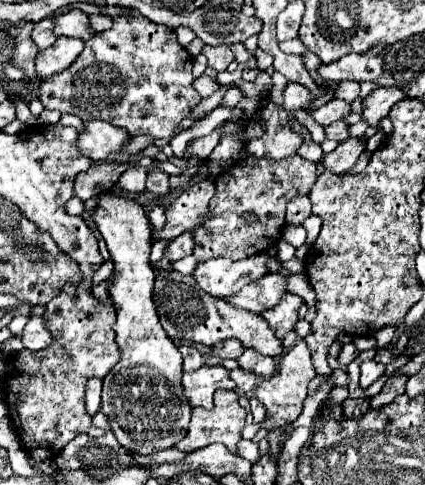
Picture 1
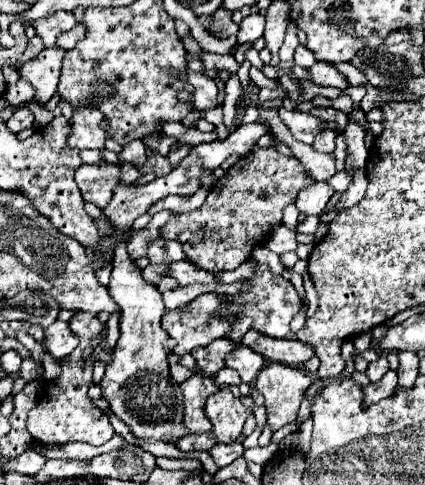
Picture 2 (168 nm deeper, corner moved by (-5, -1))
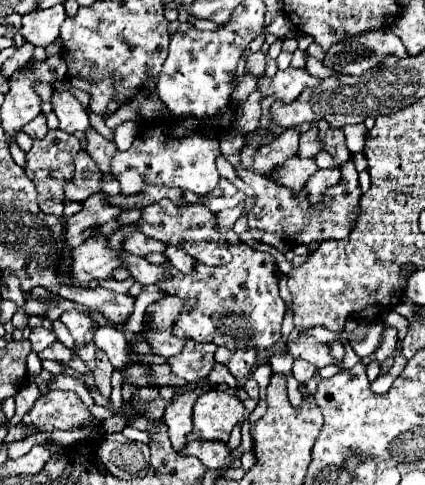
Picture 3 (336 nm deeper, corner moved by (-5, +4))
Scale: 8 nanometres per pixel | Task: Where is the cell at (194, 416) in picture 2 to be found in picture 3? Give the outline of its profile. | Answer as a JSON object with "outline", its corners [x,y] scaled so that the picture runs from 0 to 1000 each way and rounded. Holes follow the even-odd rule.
{"outline":[[[480,784],[456,808],[419,816],[419,821],[405,829],[405,837],[391,841],[386,866],[391,866],[391,874],[395,874],[395,899],[400,899],[405,924],[409,924],[414,932],[424,932],[424,928],[438,920],[438,895],[452,887],[452,837],[456,837],[456,825],[461,825],[475,808],[489,808],[489,804],[494,804],[489,784]]]}

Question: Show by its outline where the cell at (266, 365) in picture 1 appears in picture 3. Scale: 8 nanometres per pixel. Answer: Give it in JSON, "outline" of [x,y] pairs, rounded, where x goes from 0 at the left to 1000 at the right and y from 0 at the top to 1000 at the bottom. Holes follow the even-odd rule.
{"outline":[[[513,718],[504,742],[527,751],[551,779],[584,779],[602,759],[602,722],[551,722],[536,726],[532,718]]]}

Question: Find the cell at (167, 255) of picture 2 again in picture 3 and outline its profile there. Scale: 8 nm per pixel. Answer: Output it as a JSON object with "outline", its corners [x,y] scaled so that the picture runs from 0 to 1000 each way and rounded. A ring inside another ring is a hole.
{"outline":[[[306,478],[306,482],[292,482],[292,499],[287,499],[287,511],[306,524],[320,524],[320,528],[344,528],[353,520],[386,520],[391,515],[391,503],[372,499],[372,495],[358,495],[358,491],[344,491],[334,478]]]}

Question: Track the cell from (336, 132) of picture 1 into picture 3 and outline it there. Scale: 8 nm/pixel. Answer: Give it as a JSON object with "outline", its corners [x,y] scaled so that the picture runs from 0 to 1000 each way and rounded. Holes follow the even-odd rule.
{"outline":[[[734,256],[725,272],[706,276],[706,293],[701,293],[701,313],[696,313],[696,322],[706,322],[706,326],[734,326],[734,322],[744,322],[753,309],[758,309],[758,305],[753,305],[753,297],[748,297],[748,268],[744,268],[744,260]]]}

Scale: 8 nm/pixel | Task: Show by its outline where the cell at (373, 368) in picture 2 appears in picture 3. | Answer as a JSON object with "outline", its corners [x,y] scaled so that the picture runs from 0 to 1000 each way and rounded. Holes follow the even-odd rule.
{"outline":[[[913,676],[913,680],[904,680],[904,697],[894,701],[889,722],[880,726],[880,738],[885,738],[889,746],[904,746],[913,734],[927,730],[932,709],[936,709],[936,693],[932,693],[932,689],[936,689],[932,676]]]}

